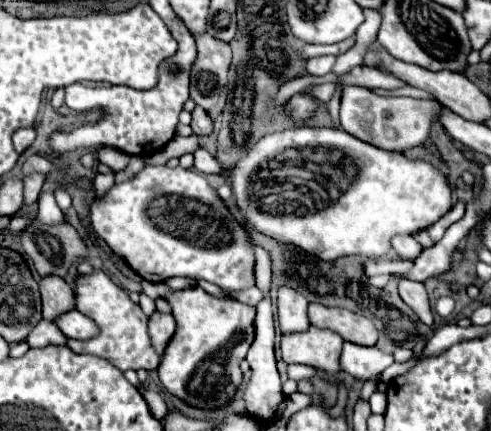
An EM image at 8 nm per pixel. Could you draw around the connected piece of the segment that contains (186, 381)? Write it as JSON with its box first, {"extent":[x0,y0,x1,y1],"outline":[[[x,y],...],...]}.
{"extent":[143,282,255,408],"outline":[[[143,282],[143,292],[153,300],[169,300],[177,322],[177,330],[167,344],[165,356],[157,368],[165,390],[197,408],[219,408],[227,404],[243,378],[239,362],[253,344],[255,306],[247,306],[237,300],[215,298],[201,286],[171,290],[165,282]]]}

